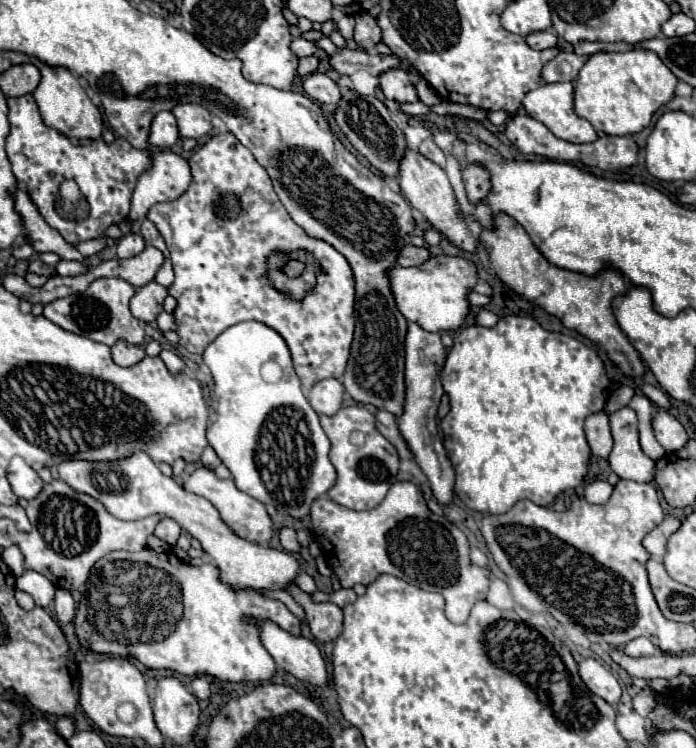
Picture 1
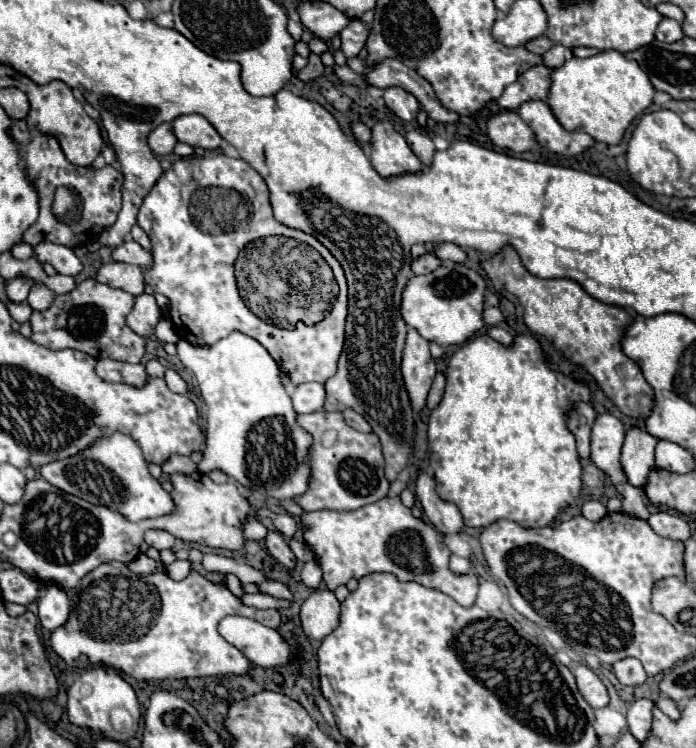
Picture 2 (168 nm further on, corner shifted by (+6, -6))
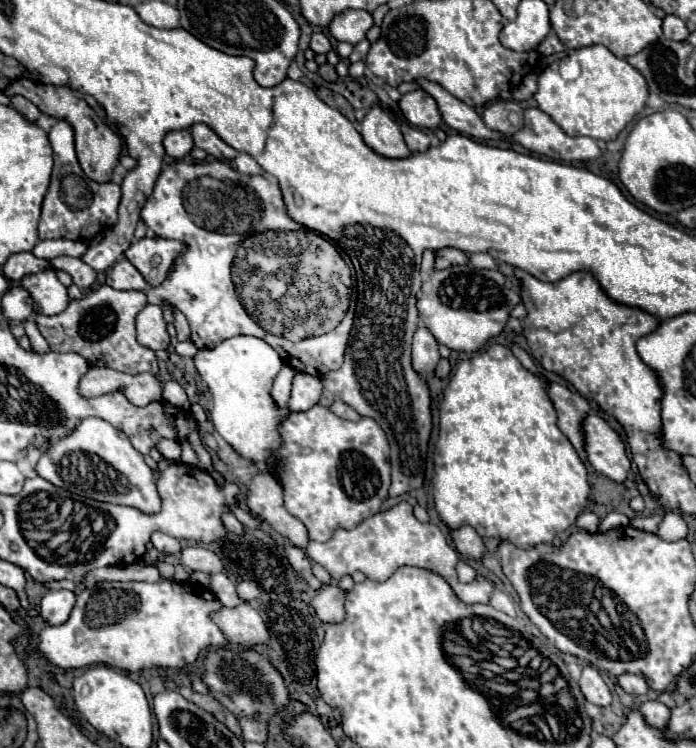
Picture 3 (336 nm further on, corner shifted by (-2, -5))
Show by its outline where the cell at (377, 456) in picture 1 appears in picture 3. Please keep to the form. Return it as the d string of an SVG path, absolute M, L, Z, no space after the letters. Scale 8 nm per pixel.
M314 405L308 411L284 417L278 425L278 433L282 443L278 455L272 459L272 473L284 489L286 509L308 527L312 541L328 541L336 529L354 529L380 511L390 489L390 447L386 433L374 419L362 417L360 421L346 421L326 407Z

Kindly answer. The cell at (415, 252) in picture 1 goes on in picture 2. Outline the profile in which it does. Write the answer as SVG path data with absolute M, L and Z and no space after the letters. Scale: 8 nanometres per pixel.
M424 254L424 256L420 256L420 258L416 258L416 260L412 262L412 272L414 272L414 274L430 274L430 272L434 272L440 264L442 264L442 260L436 258L434 254Z

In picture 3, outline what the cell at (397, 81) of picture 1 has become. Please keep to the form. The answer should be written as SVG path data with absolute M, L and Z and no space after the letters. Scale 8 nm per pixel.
M410 91L400 99L400 109L404 117L420 129L434 129L440 125L442 115L436 101L426 91Z

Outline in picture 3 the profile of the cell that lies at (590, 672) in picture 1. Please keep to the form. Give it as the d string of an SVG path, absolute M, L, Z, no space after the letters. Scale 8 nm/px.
M586 665L582 669L582 677L580 677L580 691L584 693L586 701L594 703L594 705L600 705L600 707L606 707L612 703L612 695L604 683L604 679L600 677L598 669L592 667L592 665Z

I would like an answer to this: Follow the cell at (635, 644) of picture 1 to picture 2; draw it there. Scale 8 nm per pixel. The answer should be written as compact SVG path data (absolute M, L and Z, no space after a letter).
M638 658L618 660L614 664L614 674L626 686L638 686L638 684L642 684L648 678L646 670L644 670L644 666L642 666L642 662Z

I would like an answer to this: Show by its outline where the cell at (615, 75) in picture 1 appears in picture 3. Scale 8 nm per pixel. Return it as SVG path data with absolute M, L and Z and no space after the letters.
M602 45L569 50L569 54L559 62L560 73L558 63L552 63L538 75L538 91L532 99L536 101L536 107L570 137L586 135L592 139L612 141L646 105L648 87L642 75L634 71L626 59L618 59Z

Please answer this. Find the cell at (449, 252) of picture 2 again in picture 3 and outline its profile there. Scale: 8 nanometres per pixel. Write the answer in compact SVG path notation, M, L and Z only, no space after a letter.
M474 253L470 255L470 263L478 269L496 269L496 259L488 253Z

